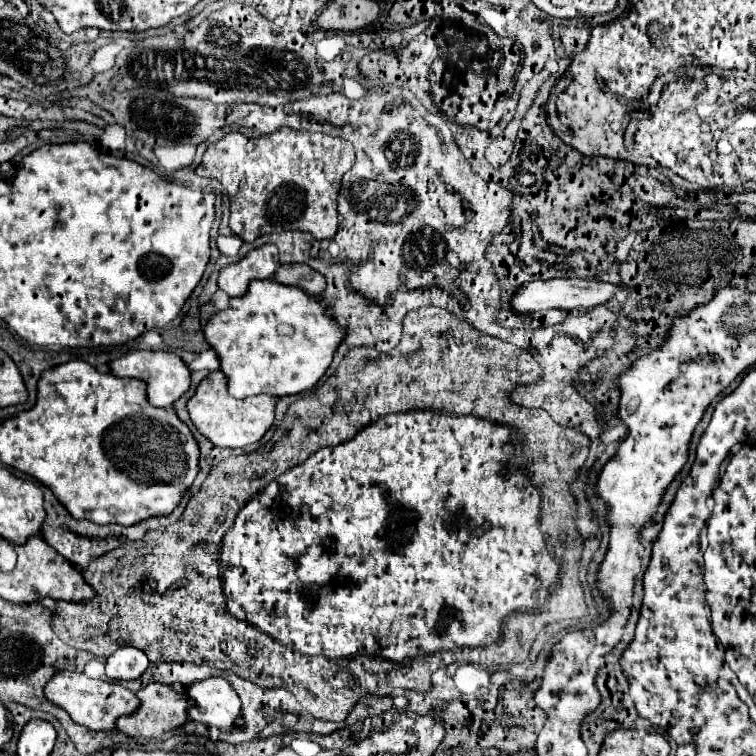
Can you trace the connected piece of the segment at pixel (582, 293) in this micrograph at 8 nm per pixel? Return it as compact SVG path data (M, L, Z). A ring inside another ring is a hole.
M553 278L553 280L533 280L533 284L525 284L525 288L517 288L513 294L513 308L517 312L525 310L551 310L551 308L561 308L561 310L573 310L573 308L595 308L599 304L609 302L615 298L623 286L599 282L599 280L583 280L583 278Z

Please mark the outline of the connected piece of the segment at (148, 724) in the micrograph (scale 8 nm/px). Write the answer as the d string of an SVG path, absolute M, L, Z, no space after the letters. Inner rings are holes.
M149 684L137 696L143 700L143 706L133 716L123 716L117 720L117 730L125 732L131 738L161 738L165 732L177 730L189 722L187 708L193 706L193 700L187 696L185 690L165 684Z

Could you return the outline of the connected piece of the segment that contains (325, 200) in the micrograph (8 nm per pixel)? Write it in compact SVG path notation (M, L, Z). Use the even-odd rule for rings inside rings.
M279 128L273 134L261 138L247 138L239 132L227 134L221 142L207 148L203 162L195 168L195 174L213 178L223 184L231 200L229 226L233 234L241 236L245 242L253 242L263 234L285 232L293 228L299 232L309 232L317 240L331 240L337 232L337 196L341 190L341 178L353 166L353 162L355 150L341 138L321 132Z

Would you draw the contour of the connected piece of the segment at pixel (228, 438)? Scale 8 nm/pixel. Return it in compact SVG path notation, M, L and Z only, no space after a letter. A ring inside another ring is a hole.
M221 370L211 372L201 380L197 392L187 402L189 416L203 436L207 436L215 446L221 448L245 448L259 442L265 432L273 426L275 420L275 402L273 396L253 396L249 400L237 400L227 392L227 378Z

